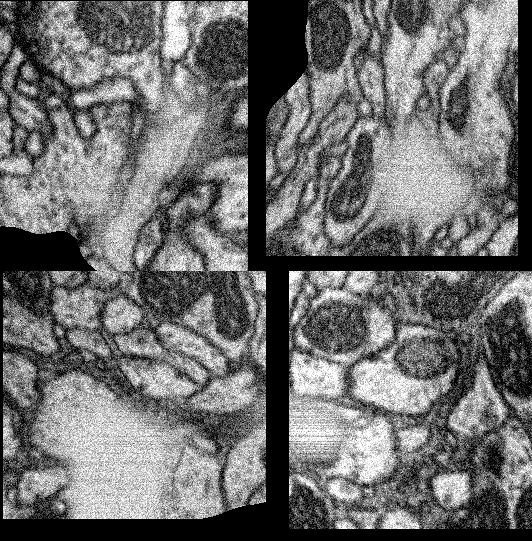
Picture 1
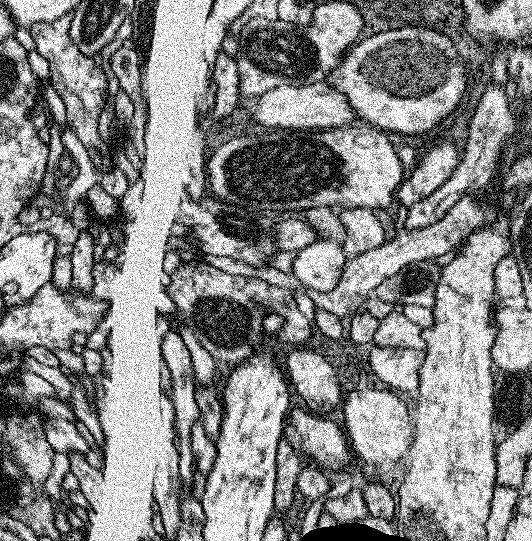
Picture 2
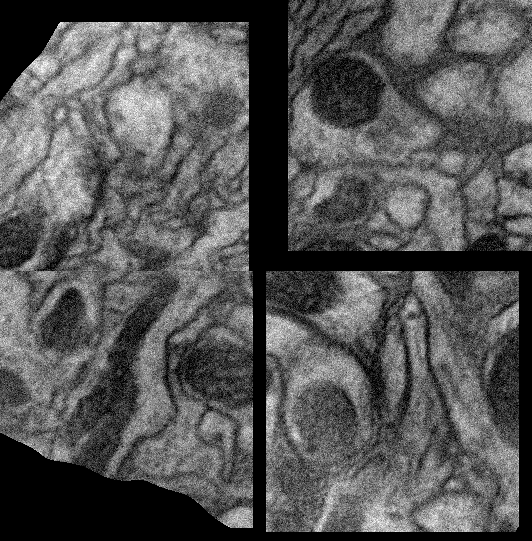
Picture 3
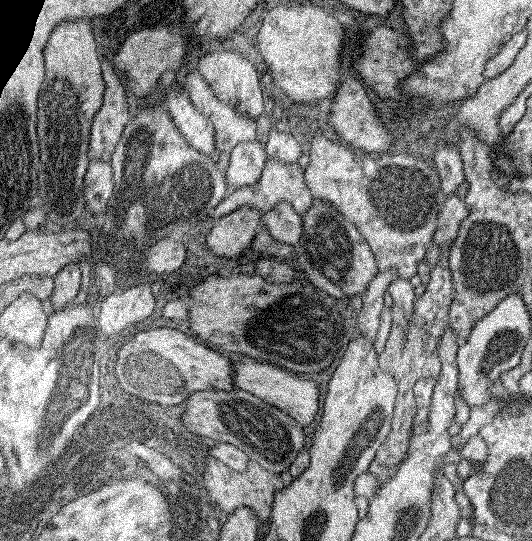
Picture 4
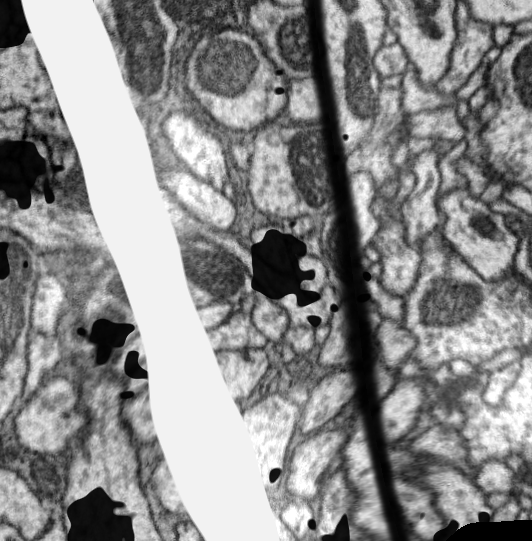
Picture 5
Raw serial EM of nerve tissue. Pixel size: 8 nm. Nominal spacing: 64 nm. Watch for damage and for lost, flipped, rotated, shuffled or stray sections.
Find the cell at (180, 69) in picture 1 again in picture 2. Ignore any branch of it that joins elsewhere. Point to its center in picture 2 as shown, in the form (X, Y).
(209, 410)

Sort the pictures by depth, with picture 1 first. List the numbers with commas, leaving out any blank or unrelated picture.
1, 4, 5, 3, 2

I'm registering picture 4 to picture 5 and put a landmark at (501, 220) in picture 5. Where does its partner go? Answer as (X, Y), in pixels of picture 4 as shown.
(519, 355)

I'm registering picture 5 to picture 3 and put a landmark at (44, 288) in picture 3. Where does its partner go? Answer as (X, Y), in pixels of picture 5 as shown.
(460, 23)

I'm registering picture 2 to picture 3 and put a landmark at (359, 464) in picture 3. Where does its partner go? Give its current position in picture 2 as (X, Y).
(465, 59)

